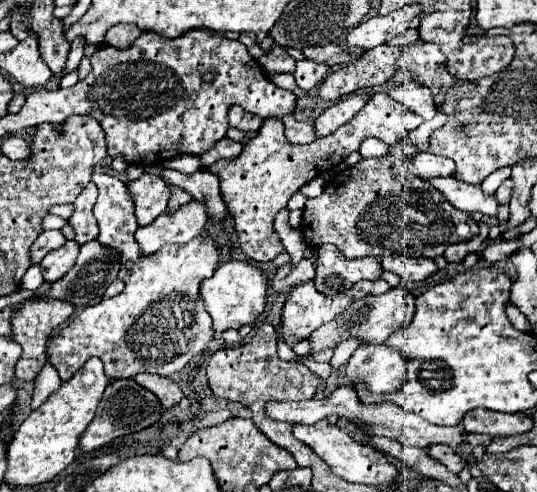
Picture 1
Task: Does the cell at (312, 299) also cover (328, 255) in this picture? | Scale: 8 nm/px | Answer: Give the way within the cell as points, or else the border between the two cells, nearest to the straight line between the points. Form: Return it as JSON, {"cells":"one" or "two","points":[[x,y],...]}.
{"cells":"two","points":[[314,280],[315,287],[323,295],[337,296],[358,282],[381,278]]}

